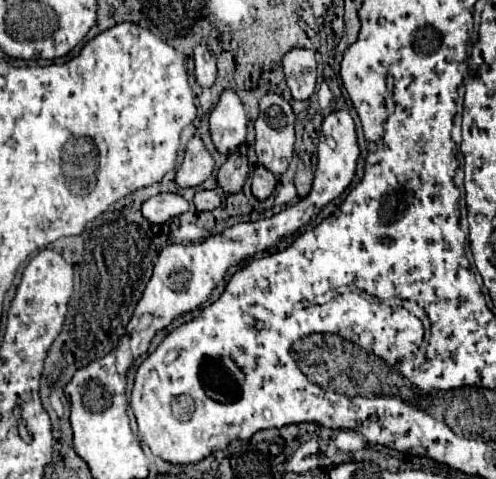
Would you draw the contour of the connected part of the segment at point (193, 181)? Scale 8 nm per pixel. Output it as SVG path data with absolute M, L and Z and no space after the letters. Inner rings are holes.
M195 136L185 148L185 158L183 158L181 168L177 170L175 184L179 188L195 188L211 176L213 168L215 168L215 162L211 154L205 150L203 140Z

